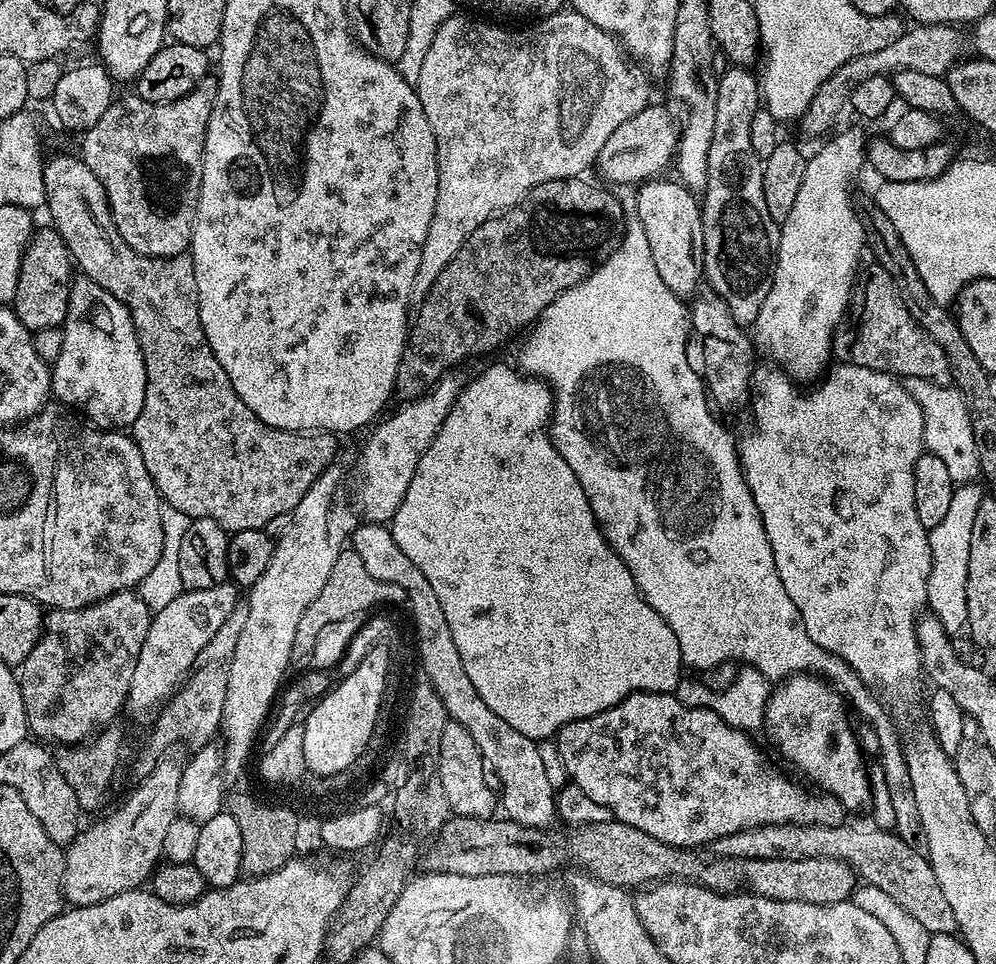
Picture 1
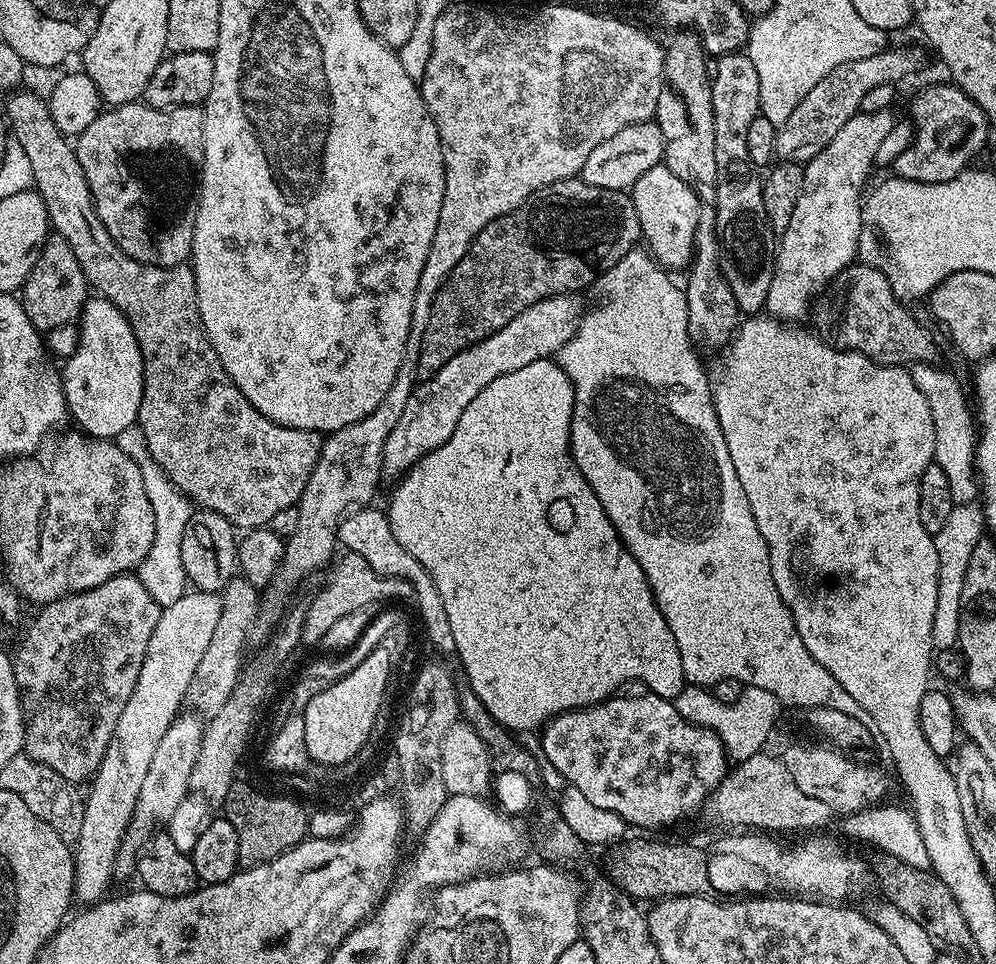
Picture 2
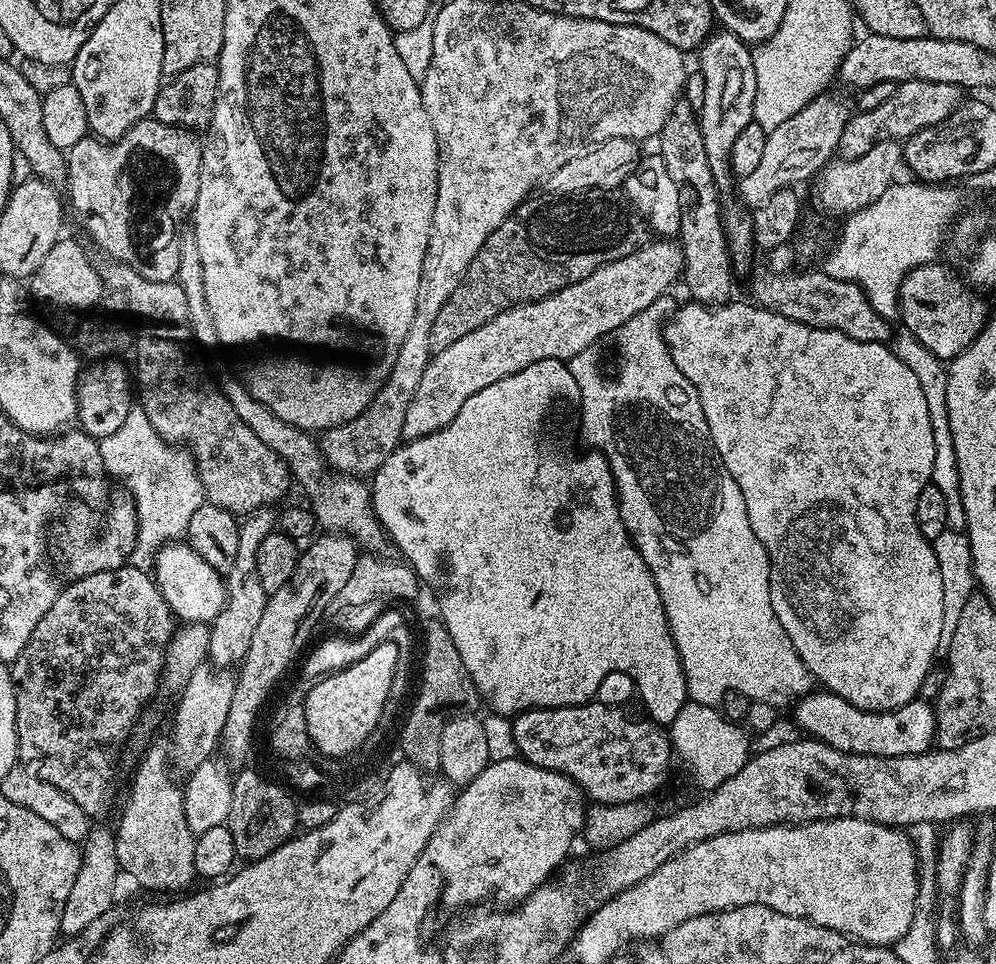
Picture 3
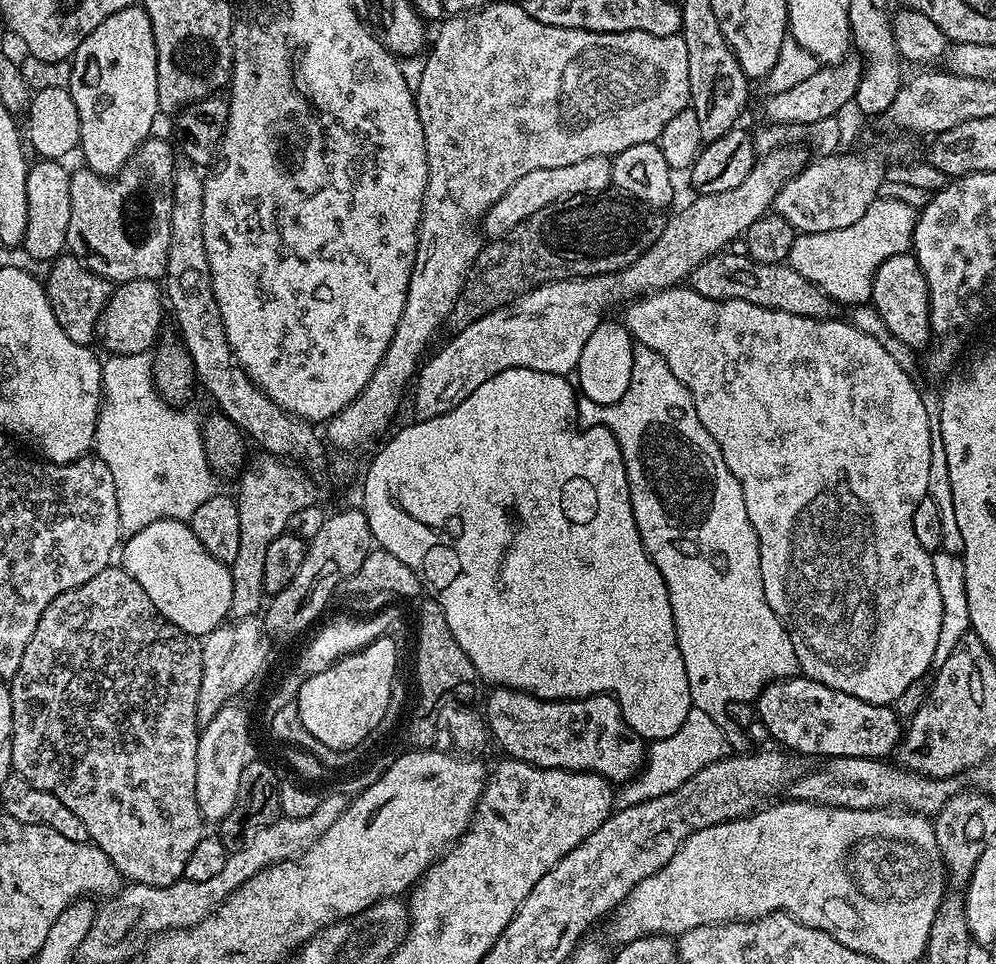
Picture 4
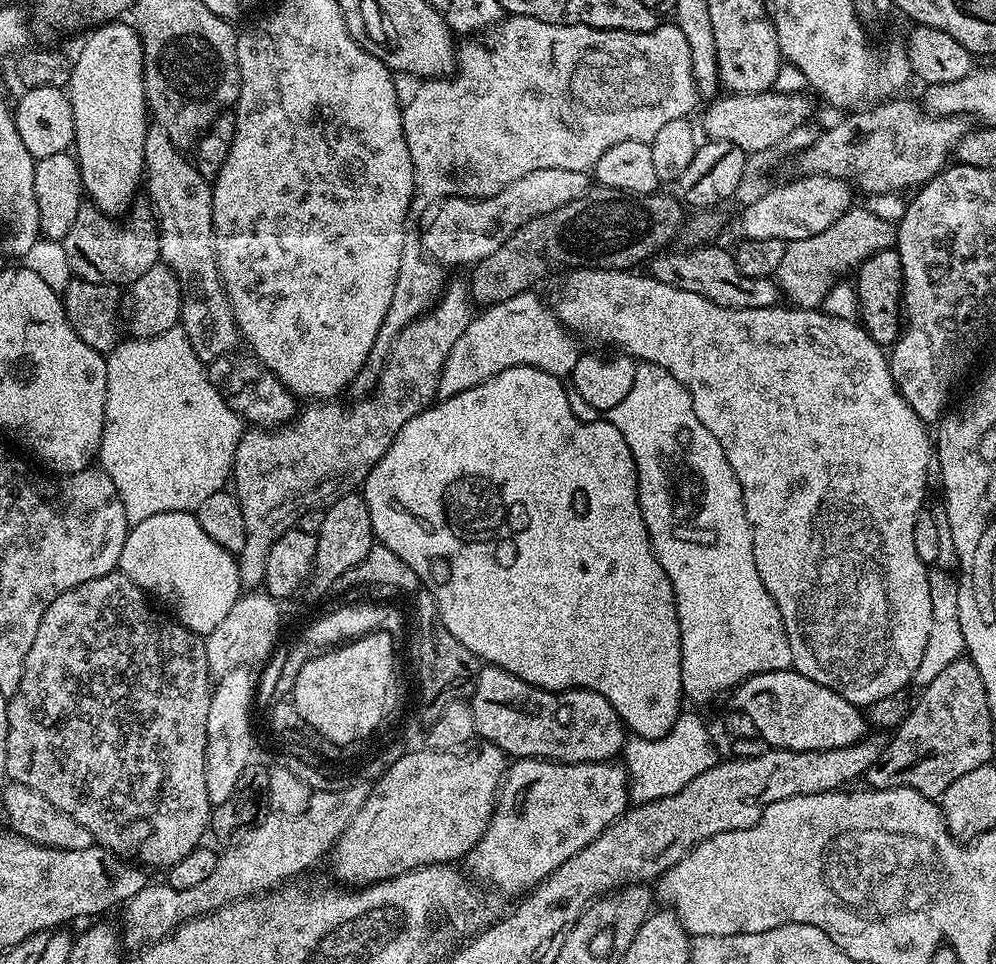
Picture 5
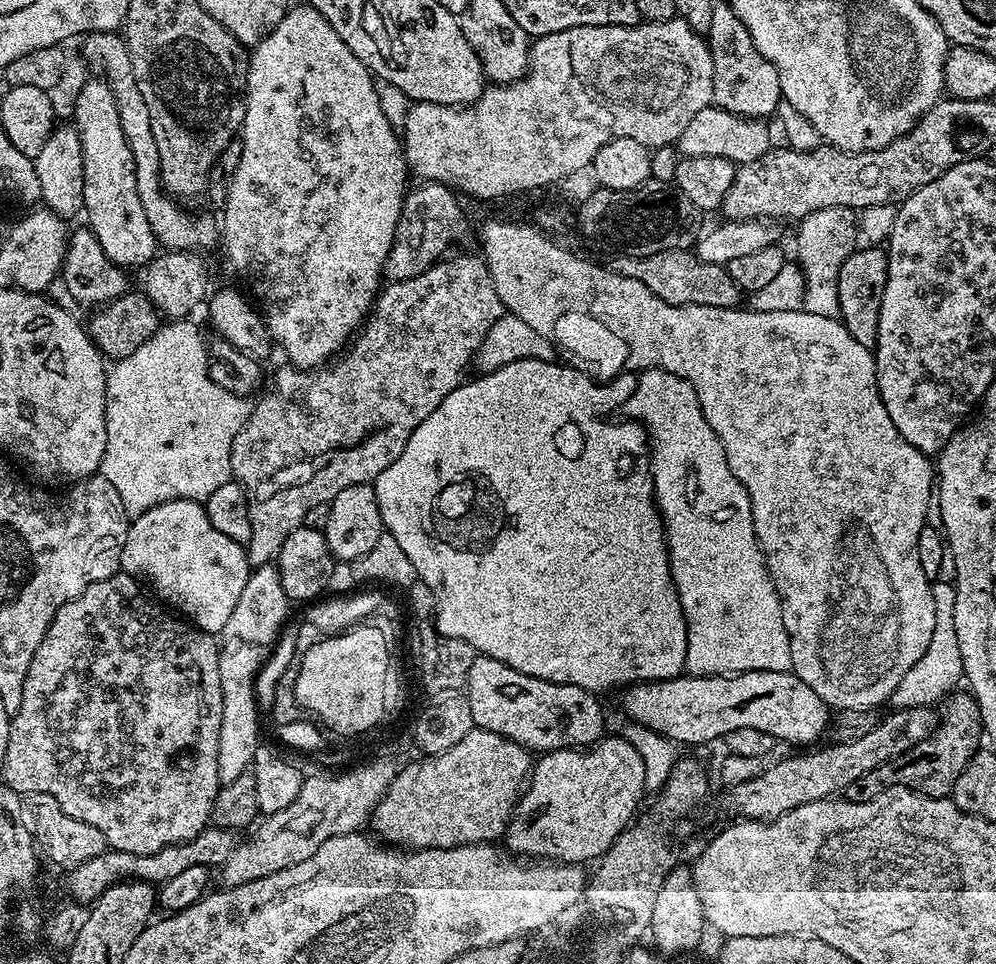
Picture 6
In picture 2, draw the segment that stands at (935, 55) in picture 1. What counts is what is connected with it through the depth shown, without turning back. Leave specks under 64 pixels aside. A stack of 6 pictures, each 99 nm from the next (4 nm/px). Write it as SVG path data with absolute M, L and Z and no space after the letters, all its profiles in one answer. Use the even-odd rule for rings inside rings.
M889 46L883 52L874 54L870 58L858 58L854 62L846 62L838 66L838 70L830 70L802 102L786 118L786 122L779 125L776 133L776 150L781 157L792 162L807 162L813 160L826 146L830 146L830 138L850 122L850 118L860 111L862 98L874 90L874 86L892 84L896 80L904 80L916 68L916 56L904 48Z

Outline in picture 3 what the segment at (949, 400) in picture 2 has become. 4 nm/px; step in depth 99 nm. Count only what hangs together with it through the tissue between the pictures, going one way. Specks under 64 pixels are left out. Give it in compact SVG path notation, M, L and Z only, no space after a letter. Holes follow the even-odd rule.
M906 330L893 331L890 336L892 353L898 358L898 362L910 366L910 371L918 378L918 386L922 386L922 395L926 397L926 410L930 410L930 426L934 426L934 470L931 483L946 494L946 514L953 521L960 522L964 519L962 510L962 494L958 482L958 466L954 458L954 442L950 438L950 418L946 412L946 378L948 370L945 361L939 360L933 352L926 350L914 334Z

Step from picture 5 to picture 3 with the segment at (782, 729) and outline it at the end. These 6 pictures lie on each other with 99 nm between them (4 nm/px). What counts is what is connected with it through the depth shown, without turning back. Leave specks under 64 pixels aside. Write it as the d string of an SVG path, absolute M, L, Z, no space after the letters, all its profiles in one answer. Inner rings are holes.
M813 690L795 701L795 708L796 724L804 731L801 733L843 752L863 756L922 756L933 747L936 738L935 707L919 698L891 712L865 712L838 694Z

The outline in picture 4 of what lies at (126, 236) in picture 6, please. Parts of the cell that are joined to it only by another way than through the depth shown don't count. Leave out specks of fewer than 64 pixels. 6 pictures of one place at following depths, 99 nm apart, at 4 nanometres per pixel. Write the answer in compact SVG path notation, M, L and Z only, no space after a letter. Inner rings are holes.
M133 6L126 10L118 10L118 14L110 14L98 30L94 30L78 46L78 50L70 57L72 69L70 70L70 82L68 83L68 93L70 98L74 98L74 106L78 109L78 126L80 127L79 155L84 155L83 163L100 176L115 176L121 172L128 164L128 160L142 146L144 141L153 135L152 127L156 124L156 116L160 112L160 99L158 98L158 62L156 61L156 47L154 46L154 30L150 26L150 18L146 14L143 6Z

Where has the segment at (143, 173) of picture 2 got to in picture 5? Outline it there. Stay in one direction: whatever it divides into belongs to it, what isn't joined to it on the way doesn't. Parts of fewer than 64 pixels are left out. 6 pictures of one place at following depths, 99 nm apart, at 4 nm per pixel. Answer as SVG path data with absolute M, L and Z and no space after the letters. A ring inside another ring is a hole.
M91 202L81 203L80 209L78 210L78 215L74 218L74 223L71 224L70 230L66 230L66 238L64 239L64 259L66 261L67 267L72 268L77 277L81 280L89 280L90 282L98 282L99 284L114 284L117 286L127 286L132 284L138 278L142 278L142 274L146 274L146 270L150 270L150 266L160 263L160 241L155 235L147 236L144 232L135 232L132 228L127 228L126 225L120 224L124 222L117 222L113 217L108 216L101 208L97 208L95 204Z

